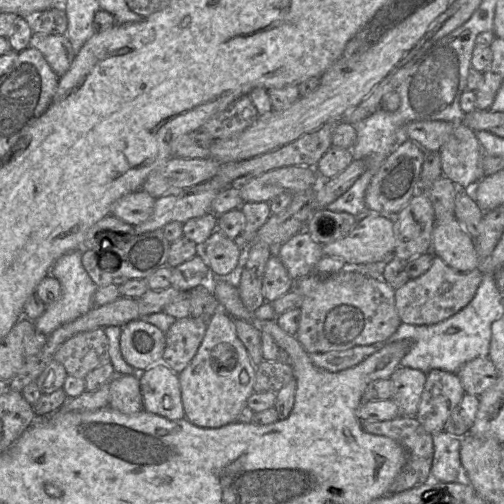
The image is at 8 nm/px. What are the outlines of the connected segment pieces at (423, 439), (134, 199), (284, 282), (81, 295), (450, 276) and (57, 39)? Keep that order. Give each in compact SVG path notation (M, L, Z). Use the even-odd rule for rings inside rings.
M399 416L388 421L362 421L361 426L369 434L386 436L397 441L406 451L406 464L391 484L389 494L406 491L428 480L432 468L434 443L432 434L427 432L415 417Z
M143 190L118 199L110 214L133 226L145 222L153 213L155 198Z
M277 255L269 258L262 282L262 294L266 302L272 303L288 293L295 286L287 269Z
M82 250L61 256L53 265L50 274L60 282L61 296L55 303L46 305L44 313L34 321L36 330L45 336L90 311L95 306L94 295L98 288L83 267Z
M434 256L430 269L395 290L395 305L402 323L432 325L442 322L466 307L474 298L483 279L479 268L460 272L449 267L441 258Z
M33 33L29 47L39 50L51 69L58 77L63 76L70 68L75 57L68 37L63 35L45 35Z

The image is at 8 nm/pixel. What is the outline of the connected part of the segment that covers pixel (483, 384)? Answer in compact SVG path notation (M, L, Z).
M477 357L465 363L456 373L465 393L479 396L498 378L498 372L488 357Z

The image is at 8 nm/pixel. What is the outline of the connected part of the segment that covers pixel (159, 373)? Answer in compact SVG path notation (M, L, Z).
M163 362L140 372L143 408L169 420L185 417L178 374Z

